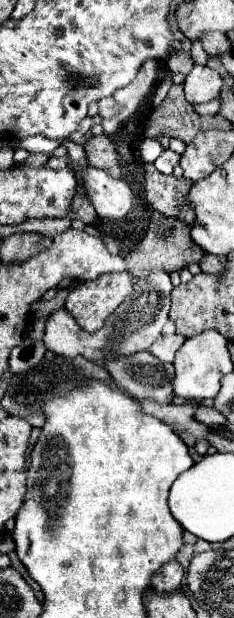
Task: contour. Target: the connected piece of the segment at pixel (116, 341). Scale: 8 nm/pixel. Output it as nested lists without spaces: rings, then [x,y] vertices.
[[[150,273],[148,277],[142,279],[144,289],[132,293],[120,307],[118,311],[114,311],[108,319],[108,323],[96,331],[96,333],[84,333],[84,329],[80,329],[76,325],[76,321],[72,319],[70,313],[66,313],[66,309],[58,309],[56,313],[52,313],[46,321],[46,329],[44,329],[44,345],[46,349],[54,351],[56,355],[62,357],[76,357],[82,355],[94,363],[104,363],[112,357],[120,357],[120,355],[132,355],[136,351],[146,351],[148,345],[152,345],[158,337],[160,331],[164,327],[164,323],[168,321],[168,309],[170,309],[170,293],[172,293],[172,283],[170,277],[166,273]]]

